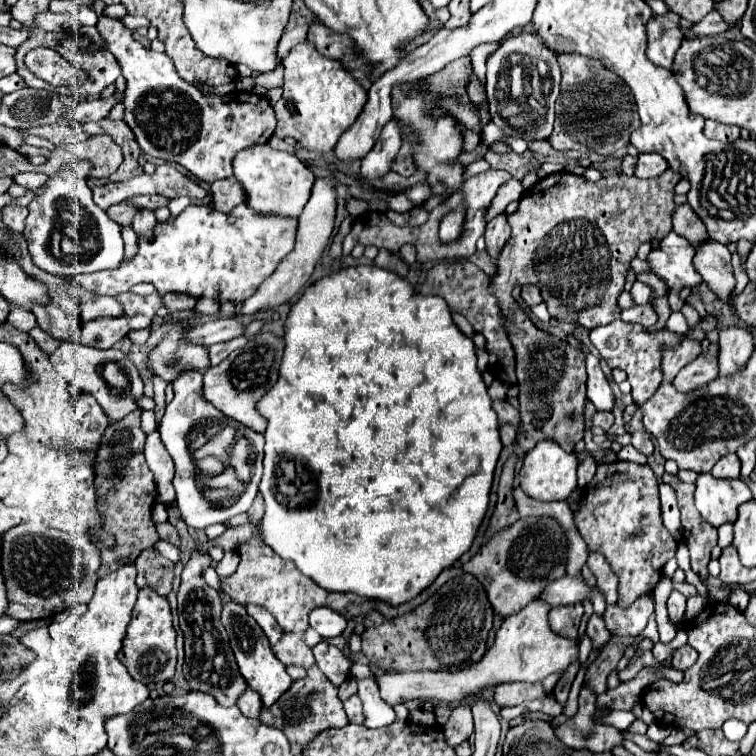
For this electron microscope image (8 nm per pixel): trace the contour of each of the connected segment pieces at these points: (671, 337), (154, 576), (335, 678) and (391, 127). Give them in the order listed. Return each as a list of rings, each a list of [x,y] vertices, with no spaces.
[[[615,320],[607,326],[599,326],[599,328],[591,330],[591,342],[595,344],[599,354],[607,360],[607,364],[611,368],[621,368],[627,372],[627,380],[633,386],[631,396],[641,406],[647,402],[647,398],[651,398],[651,394],[655,394],[655,390],[659,388],[659,382],[663,378],[661,346],[663,344],[675,346],[679,342],[679,336],[675,332],[669,332],[669,330],[645,332],[645,328],[641,324],[627,324],[623,320]]]
[[[155,548],[143,550],[137,568],[137,586],[139,588],[153,588],[161,596],[167,596],[171,592],[173,584],[173,562],[163,558]]]
[[[323,640],[313,648],[313,656],[315,656],[315,664],[335,686],[341,686],[347,680],[347,672],[353,666],[353,660],[347,660],[339,648]]]
[[[391,118],[383,132],[379,134],[379,140],[371,148],[371,152],[361,160],[361,174],[369,180],[375,180],[391,170],[391,160],[401,148],[401,128],[395,118]]]

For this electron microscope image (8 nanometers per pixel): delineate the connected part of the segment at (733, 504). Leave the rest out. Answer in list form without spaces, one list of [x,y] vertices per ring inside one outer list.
[[[699,474],[695,490],[695,506],[705,522],[719,528],[721,524],[735,524],[737,508],[753,500],[749,486],[743,480],[719,480],[711,474]]]

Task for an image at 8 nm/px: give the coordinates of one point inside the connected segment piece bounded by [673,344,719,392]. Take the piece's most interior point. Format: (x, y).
(705, 367)

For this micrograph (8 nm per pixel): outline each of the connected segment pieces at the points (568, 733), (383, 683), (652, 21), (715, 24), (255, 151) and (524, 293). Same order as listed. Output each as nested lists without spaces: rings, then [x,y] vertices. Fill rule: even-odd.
[[[589,686],[581,688],[577,716],[569,718],[565,724],[557,726],[555,730],[563,744],[575,750],[587,748],[595,752],[609,752],[623,742],[623,736],[617,728],[593,722],[591,716],[595,712],[595,698],[597,694]]]
[[[529,602],[519,614],[507,616],[497,632],[495,644],[475,666],[457,672],[403,672],[403,674],[383,674],[377,678],[381,698],[395,706],[407,700],[437,700],[443,704],[461,702],[469,694],[479,694],[489,686],[499,686],[507,682],[541,682],[553,672],[563,672],[577,660],[577,642],[553,634],[547,622],[547,614],[552,606],[547,602]]]
[[[667,12],[663,16],[653,14],[647,22],[647,40],[647,56],[651,58],[651,62],[671,68],[675,52],[683,42],[683,32],[679,30],[679,16],[673,12]]]
[[[713,10],[713,14],[709,14],[707,18],[703,18],[703,22],[693,24],[693,32],[697,36],[715,36],[715,34],[721,34],[721,32],[733,28],[733,26],[737,26],[737,24],[725,22],[723,16],[719,12],[715,14],[715,10]]]
[[[253,144],[241,150],[235,156],[233,172],[247,192],[247,204],[263,214],[299,216],[315,182],[315,174],[295,154],[273,150],[269,144]]]
[[[523,284],[521,286],[521,298],[529,304],[529,306],[535,306],[539,302],[543,302],[541,294],[539,294],[539,288],[535,284]]]

